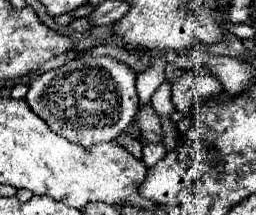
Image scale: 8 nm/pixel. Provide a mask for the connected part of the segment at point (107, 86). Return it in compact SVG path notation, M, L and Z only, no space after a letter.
M110 56L72 60L36 78L30 84L26 102L52 128L52 132L90 150L102 140L110 142L118 138L132 124L138 110L136 76L136 70Z

